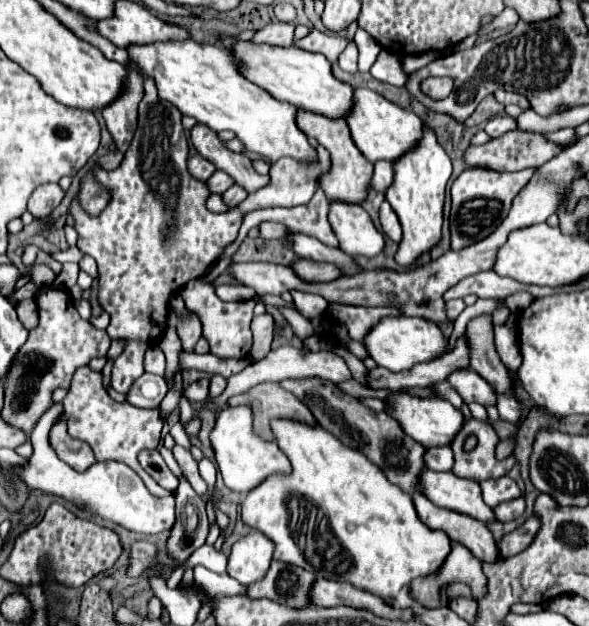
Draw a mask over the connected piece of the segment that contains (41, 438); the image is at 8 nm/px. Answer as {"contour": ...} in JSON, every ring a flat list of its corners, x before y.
{"contour":[[52,404,50,410,38,420,34,427,30,442,33,446,32,458,26,464,26,468,18,468,18,474,26,480,26,484,34,490,44,490,56,496,62,496,76,506,84,508,86,512,94,516,102,516,106,520,112,520,132,532,140,532,144,536,160,534,164,530,172,530,176,518,174,518,174,498,172,496,152,496,146,488,144,482,138,474,134,474,126,464,122,462,96,462,92,468,88,468,84,474,72,470,68,464,64,464,56,452,52,450,48,442,48,432,52,424,62,416,64,408,62,404]]}

